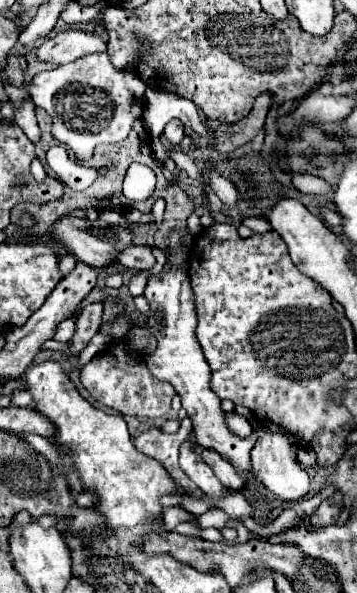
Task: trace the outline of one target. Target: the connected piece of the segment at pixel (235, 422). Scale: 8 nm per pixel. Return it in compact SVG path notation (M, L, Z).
M231 412L231 414L227 414L227 416L229 416L229 428L231 428L237 436L247 438L247 436L253 432L253 426L249 424L247 418L241 418L241 416L235 414L235 412Z

